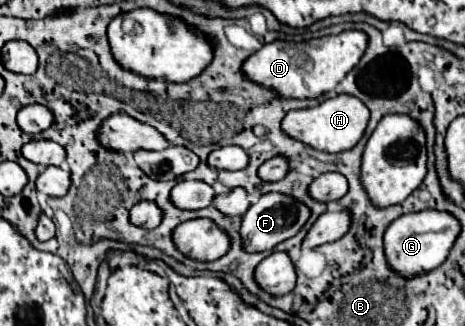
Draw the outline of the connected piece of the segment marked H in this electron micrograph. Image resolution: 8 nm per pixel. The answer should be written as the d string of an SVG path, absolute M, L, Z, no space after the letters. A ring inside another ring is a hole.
M341 94L341 96L335 96L335 98L321 102L315 108L303 108L303 110L287 112L283 122L281 122L281 130L287 136L311 146L313 150L333 154L333 152L343 152L343 150L353 148L361 140L367 122L369 122L367 106L355 96Z

